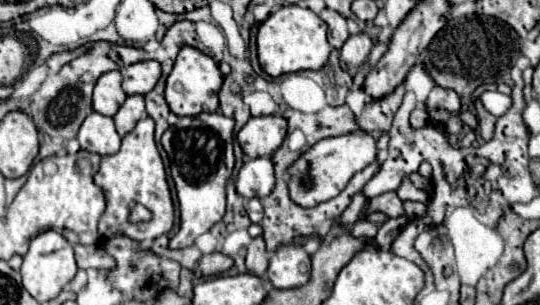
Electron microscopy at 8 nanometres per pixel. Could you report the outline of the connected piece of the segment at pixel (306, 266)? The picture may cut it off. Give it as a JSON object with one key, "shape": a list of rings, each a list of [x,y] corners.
{"shape":[[[301,244],[281,246],[269,260],[267,280],[275,288],[297,288],[309,280],[311,256]]]}

